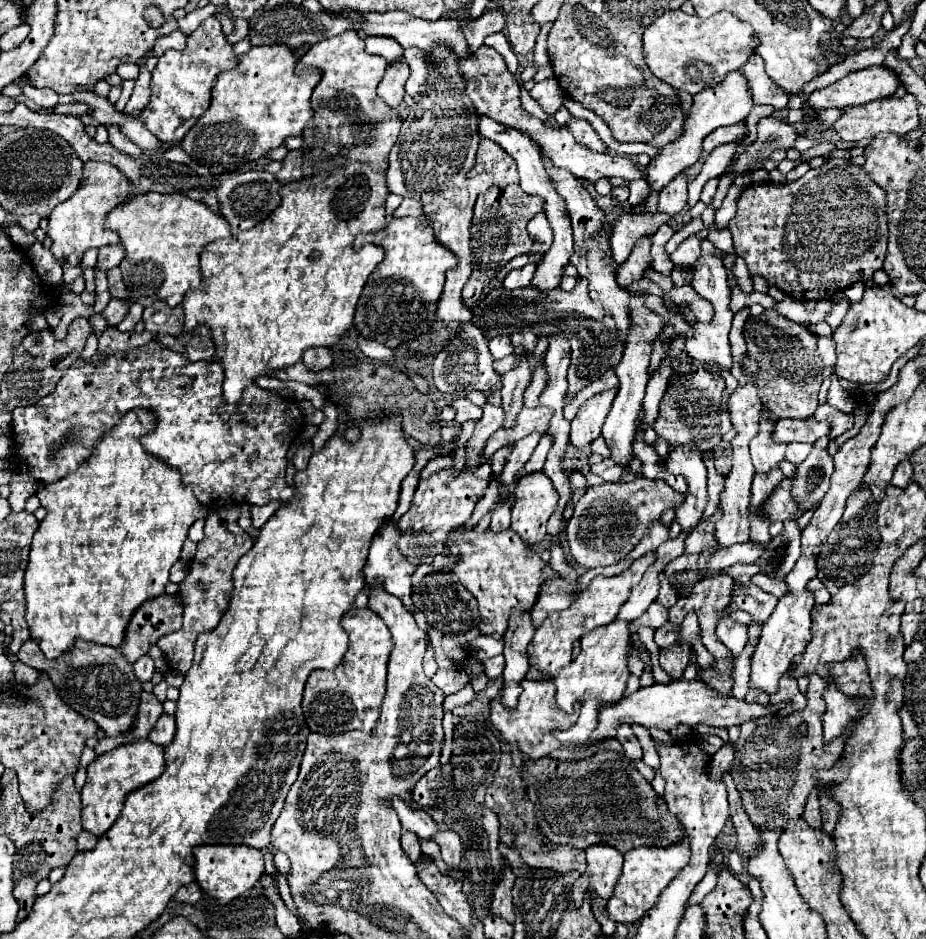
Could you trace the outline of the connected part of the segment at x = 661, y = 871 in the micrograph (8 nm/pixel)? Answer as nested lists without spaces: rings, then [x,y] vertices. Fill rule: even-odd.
[[[679,840],[671,846],[659,848],[659,846],[639,846],[633,848],[631,852],[627,852],[625,862],[623,862],[623,874],[619,876],[613,896],[607,902],[607,912],[611,916],[611,920],[615,922],[637,922],[643,918],[643,914],[647,912],[647,908],[651,908],[651,904],[655,904],[655,896],[659,896],[659,892],[671,882],[671,876],[675,876],[675,872],[679,872],[679,868],[683,868],[683,864],[687,864],[689,860],[687,852],[687,840]]]

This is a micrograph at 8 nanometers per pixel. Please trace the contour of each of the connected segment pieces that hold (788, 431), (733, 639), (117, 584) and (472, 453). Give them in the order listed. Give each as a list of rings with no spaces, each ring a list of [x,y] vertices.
[[[813,418],[807,420],[777,420],[773,438],[781,444],[791,442],[807,442],[813,444],[817,438],[829,434],[827,422],[815,422]]]
[[[723,618],[717,624],[717,638],[731,650],[733,656],[739,656],[747,644],[747,626],[737,624],[731,618]]]
[[[145,408],[129,410],[111,430],[111,436],[99,442],[95,456],[79,472],[55,484],[41,484],[37,490],[37,498],[47,510],[47,516],[33,534],[25,570],[25,620],[31,638],[39,642],[45,658],[71,652],[77,640],[119,648],[125,642],[125,632],[135,610],[143,602],[165,594],[169,570],[179,560],[189,526],[207,516],[207,508],[197,502],[191,486],[181,482],[179,470],[165,466],[139,448],[139,436],[153,428],[155,418]]]
[[[487,404],[483,408],[483,418],[477,422],[475,426],[475,432],[471,436],[471,440],[467,442],[467,456],[469,456],[469,468],[477,468],[481,462],[479,462],[479,454],[481,454],[481,448],[485,446],[487,438],[503,426],[503,420],[505,420],[505,410],[503,410],[503,404],[501,406],[495,406],[495,404]]]

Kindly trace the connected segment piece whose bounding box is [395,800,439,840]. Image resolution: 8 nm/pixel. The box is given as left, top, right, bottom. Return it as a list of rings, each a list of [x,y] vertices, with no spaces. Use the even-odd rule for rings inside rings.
[[[395,800],[395,810],[399,814],[399,820],[405,830],[415,832],[421,840],[433,840],[433,836],[439,832],[435,820],[423,812],[423,810],[413,810],[403,800]]]

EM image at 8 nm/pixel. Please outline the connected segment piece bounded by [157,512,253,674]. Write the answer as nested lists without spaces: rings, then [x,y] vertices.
[[[217,512],[209,514],[205,518],[205,538],[199,542],[197,554],[189,564],[189,572],[185,580],[179,584],[179,592],[185,602],[185,612],[183,612],[183,626],[177,632],[171,632],[163,636],[157,646],[165,652],[165,658],[171,668],[177,672],[185,674],[191,666],[193,660],[193,644],[199,634],[213,630],[221,616],[227,612],[231,604],[231,594],[233,594],[233,570],[239,562],[239,558],[253,546],[253,540],[249,536],[237,536],[231,534],[225,526],[225,520],[219,518]]]

